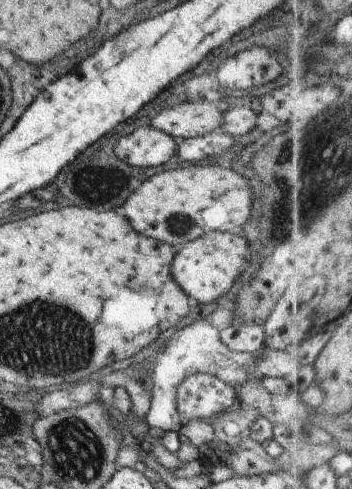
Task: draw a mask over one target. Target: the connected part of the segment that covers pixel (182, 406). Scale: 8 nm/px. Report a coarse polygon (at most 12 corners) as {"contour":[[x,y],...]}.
{"contour":[[196,373],[177,387],[183,423],[210,420],[240,403],[238,390]]}

